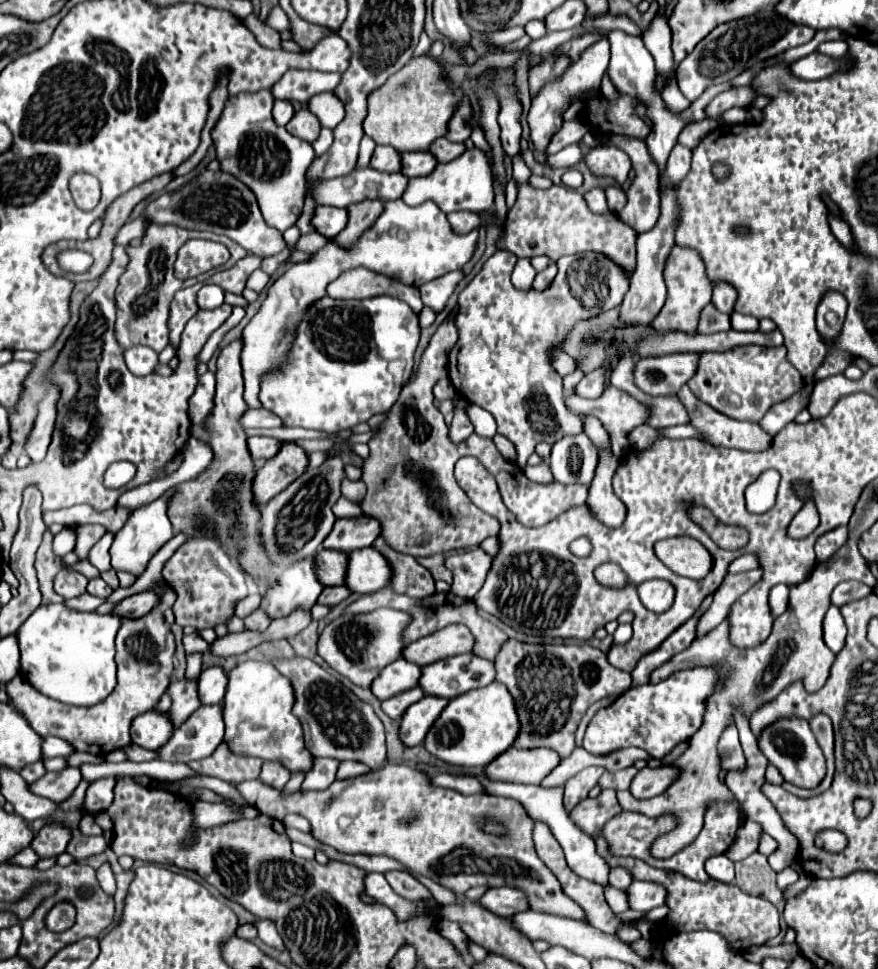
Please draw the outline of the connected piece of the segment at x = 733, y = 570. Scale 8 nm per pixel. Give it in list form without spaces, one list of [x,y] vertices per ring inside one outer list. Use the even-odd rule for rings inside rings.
[[[742,554],[740,558],[736,558],[736,560],[730,564],[728,572],[730,572],[730,574],[738,574],[738,572],[752,570],[752,568],[758,568],[758,566],[760,566],[760,560],[754,558],[754,554]]]

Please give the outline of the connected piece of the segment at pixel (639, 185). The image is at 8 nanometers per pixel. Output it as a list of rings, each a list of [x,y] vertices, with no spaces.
[[[602,138],[602,142],[606,144],[612,144],[620,150],[624,150],[630,160],[632,160],[632,166],[636,170],[636,176],[630,184],[630,188],[626,190],[627,203],[622,211],[619,213],[620,219],[629,224],[634,229],[646,229],[646,231],[652,229],[660,216],[660,198],[658,198],[658,170],[656,170],[656,164],[652,162],[646,146],[644,146],[644,140],[636,140],[636,138]]]

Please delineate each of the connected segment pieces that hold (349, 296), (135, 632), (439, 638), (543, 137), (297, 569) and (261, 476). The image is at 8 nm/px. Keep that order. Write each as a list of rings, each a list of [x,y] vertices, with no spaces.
[[[352,268],[348,272],[342,272],[328,286],[328,296],[338,298],[338,300],[356,300],[356,298],[362,300],[362,298],[370,298],[378,294],[392,294],[392,296],[404,298],[416,314],[420,314],[424,308],[418,288],[392,282],[386,276],[380,276],[366,268]]]
[[[156,608],[152,610],[152,614],[146,614],[142,618],[122,620],[122,626],[116,636],[118,684],[104,702],[98,702],[88,708],[52,702],[52,698],[44,698],[44,694],[40,694],[38,690],[32,690],[32,686],[20,680],[20,676],[12,678],[12,682],[6,684],[6,692],[14,710],[20,712],[30,724],[30,728],[42,738],[58,736],[66,740],[78,752],[106,756],[108,752],[126,748],[132,742],[130,740],[132,720],[138,714],[144,714],[144,710],[154,708],[160,696],[166,692],[172,678],[172,670],[174,670],[172,666],[174,652],[176,652],[174,634],[170,632],[170,626],[164,622],[162,610]]]
[[[462,624],[446,626],[444,630],[434,632],[432,636],[420,638],[404,648],[404,658],[416,662],[418,666],[432,664],[436,660],[444,660],[448,656],[456,656],[462,652],[470,652],[474,648],[474,636]]]
[[[606,38],[592,44],[576,64],[572,64],[562,78],[558,78],[556,82],[550,82],[550,86],[542,88],[540,94],[532,100],[532,106],[528,110],[528,126],[530,126],[530,144],[532,144],[532,154],[534,154],[534,160],[540,162],[540,164],[546,164],[548,160],[548,154],[546,154],[546,146],[550,142],[550,138],[560,130],[562,126],[562,114],[564,110],[568,108],[568,100],[570,98],[576,98],[580,100],[582,94],[586,94],[588,90],[598,90],[600,88],[600,80],[602,80],[602,74],[606,72],[608,68],[608,62],[610,62],[610,43]]]
[[[314,558],[296,562],[284,570],[274,586],[264,592],[266,612],[272,618],[288,616],[296,608],[310,608],[316,604],[324,586],[314,572]]]
[[[284,442],[282,450],[256,472],[254,482],[256,504],[266,504],[270,498],[280,494],[290,482],[302,476],[306,468],[308,468],[306,450],[296,446],[294,442]]]

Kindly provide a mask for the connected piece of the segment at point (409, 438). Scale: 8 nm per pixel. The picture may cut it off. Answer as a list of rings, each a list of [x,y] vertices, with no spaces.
[[[444,320],[436,334],[432,336],[426,352],[422,354],[422,362],[418,366],[416,378],[404,386],[396,406],[388,412],[388,420],[378,428],[378,436],[374,436],[370,446],[370,456],[362,466],[362,480],[368,486],[368,494],[364,498],[362,510],[364,514],[372,514],[380,518],[384,524],[384,540],[390,548],[402,554],[410,554],[414,558],[432,556],[440,552],[470,548],[480,544],[482,540],[496,536],[500,532],[500,522],[476,508],[464,490],[456,484],[454,464],[460,456],[476,456],[498,480],[512,480],[516,484],[516,492],[540,492],[544,494],[544,524],[568,510],[568,506],[580,506],[588,498],[588,484],[540,484],[540,488],[530,488],[530,482],[522,468],[514,462],[502,458],[490,438],[482,438],[472,434],[460,444],[454,444],[448,438],[448,426],[444,424],[442,414],[432,404],[432,388],[438,380],[448,376],[448,350],[456,344],[456,324],[454,320]]]

